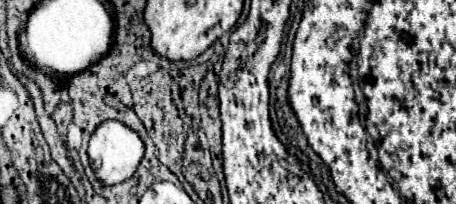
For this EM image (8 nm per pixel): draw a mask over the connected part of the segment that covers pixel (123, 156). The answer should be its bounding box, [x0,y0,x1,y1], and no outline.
[88,121,144,185]

